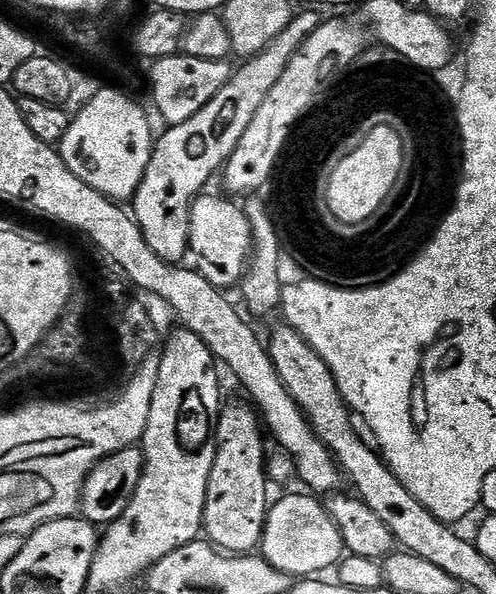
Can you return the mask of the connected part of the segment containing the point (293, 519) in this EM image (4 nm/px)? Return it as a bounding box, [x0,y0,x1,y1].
[261,493,345,576]

